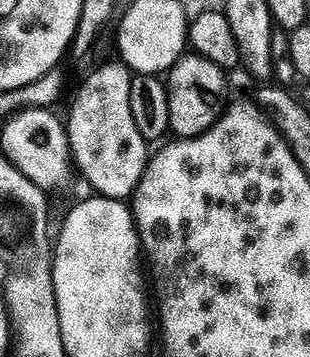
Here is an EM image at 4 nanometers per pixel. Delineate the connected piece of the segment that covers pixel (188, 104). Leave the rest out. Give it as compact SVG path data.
M186 53L182 55L181 60L175 64L172 71L168 72L167 86L169 88L169 129L177 139L194 139L195 137L199 137L203 133L210 131L212 127L221 120L221 116L224 115L227 106L227 100L225 100L225 98L229 95L229 87L225 84L225 79L227 79L226 72L222 71L221 68L217 67L211 61L207 61L205 56L196 53Z

